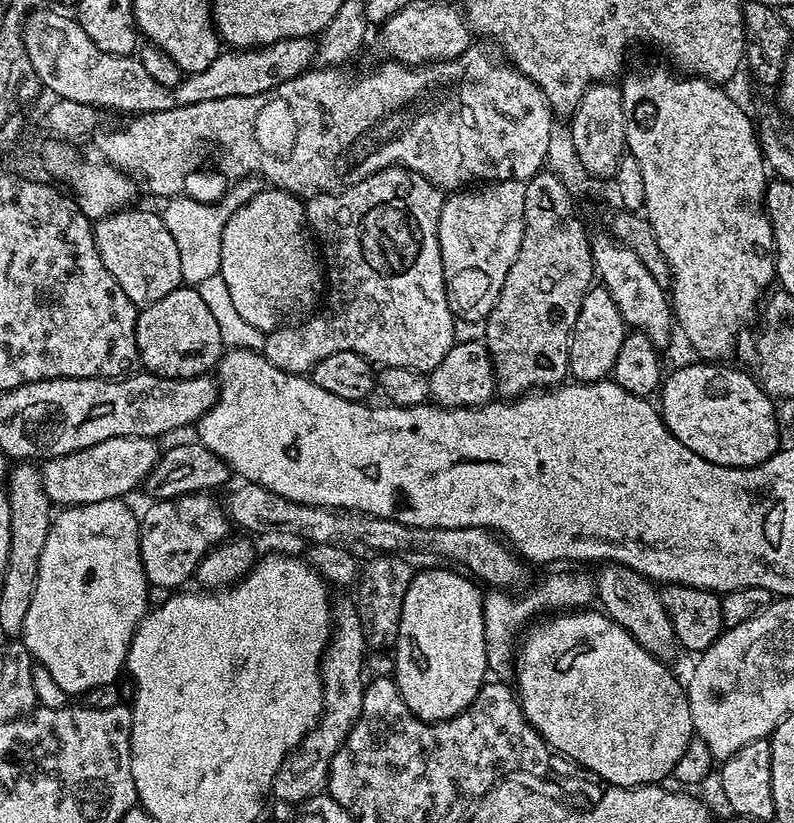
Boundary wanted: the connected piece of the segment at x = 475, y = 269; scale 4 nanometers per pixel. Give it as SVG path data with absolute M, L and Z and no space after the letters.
M499 180L478 188L480 189L473 193L468 192L472 190L460 190L449 195L442 206L438 226L446 298L453 317L461 321L464 319L480 322L492 313L493 306L498 302L498 294L506 282L506 274L510 274L510 266L514 266L518 250L522 246L526 202L524 184L518 180Z

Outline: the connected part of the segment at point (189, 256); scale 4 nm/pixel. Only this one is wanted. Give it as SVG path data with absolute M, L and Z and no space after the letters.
M245 178L235 181L225 191L224 195L215 202L195 200L187 194L171 197L168 204L162 208L162 215L166 222L166 230L174 237L178 246L178 254L182 261L182 278L188 286L199 286L206 282L206 278L214 278L220 274L222 262L222 232L226 230L226 222L230 222L232 215L261 191L262 184L259 179Z

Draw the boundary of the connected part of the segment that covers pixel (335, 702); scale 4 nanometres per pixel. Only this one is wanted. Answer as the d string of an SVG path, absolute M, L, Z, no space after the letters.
M351 599L335 601L332 604L332 634L328 637L328 645L324 647L324 657L320 660L320 681L324 687L320 720L308 729L304 739L288 753L282 766L278 766L272 779L273 797L277 796L288 804L300 804L303 800L311 801L325 791L332 758L344 745L344 740L362 714L366 684L360 681L360 675L365 675L365 672L366 645L356 605Z

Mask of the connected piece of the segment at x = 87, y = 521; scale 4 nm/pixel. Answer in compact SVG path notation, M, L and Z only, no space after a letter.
M123 499L103 500L89 504L73 504L55 513L52 525L46 538L46 546L42 546L42 558L38 562L38 582L34 586L34 598L30 598L30 608L26 610L26 622L22 633L22 643L28 647L28 653L41 669L48 671L48 676L64 692L81 692L87 694L93 688L103 688L113 683L119 672L125 667L128 643L132 640L132 633L144 613L149 609L148 594L150 598L150 585L144 577L142 562L140 561L140 521L137 513L132 513L124 505Z

